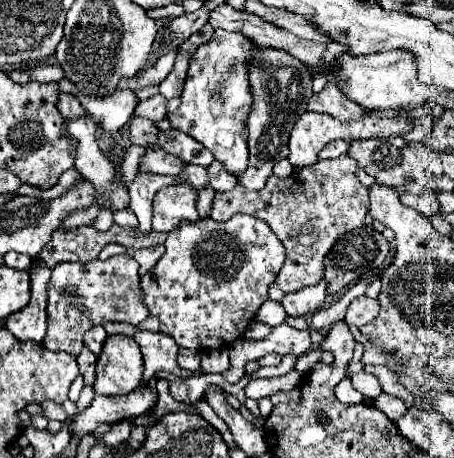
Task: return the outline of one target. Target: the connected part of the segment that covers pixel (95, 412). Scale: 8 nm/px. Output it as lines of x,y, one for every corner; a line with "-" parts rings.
151,385
137,387
125,397
117,399
103,399
95,395
93,403
77,417
73,417
71,423
71,435
87,435
93,433
95,427
101,423
117,423
125,417
139,417
143,413
149,413
157,403
157,391

